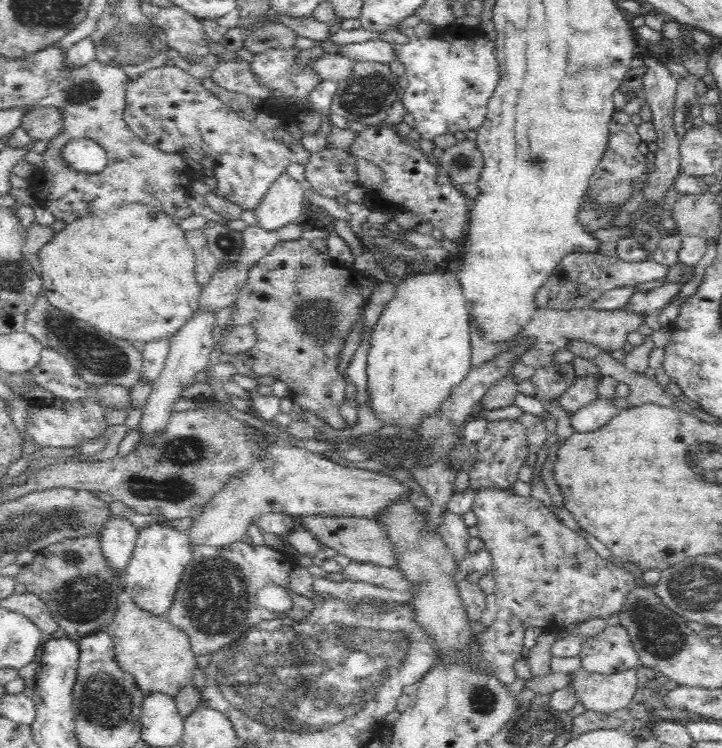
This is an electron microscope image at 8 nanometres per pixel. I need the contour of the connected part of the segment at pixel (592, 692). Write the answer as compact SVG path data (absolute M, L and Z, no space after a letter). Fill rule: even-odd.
M639 667L628 668L626 671L604 675L580 668L571 673L571 684L586 710L610 714L631 703L637 689L638 670Z

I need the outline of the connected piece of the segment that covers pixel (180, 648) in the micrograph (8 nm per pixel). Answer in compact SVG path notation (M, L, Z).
M123 597L112 624L105 629L114 641L118 665L136 679L145 697L156 692L175 697L184 686L191 684L197 657L192 653L189 636L166 616L154 616Z

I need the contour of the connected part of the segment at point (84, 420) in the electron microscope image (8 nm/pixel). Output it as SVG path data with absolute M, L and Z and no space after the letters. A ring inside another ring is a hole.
M97 398L68 401L62 408L56 409L52 405L40 407L34 413L28 412L27 434L39 446L69 447L80 446L98 435L106 433L105 408Z

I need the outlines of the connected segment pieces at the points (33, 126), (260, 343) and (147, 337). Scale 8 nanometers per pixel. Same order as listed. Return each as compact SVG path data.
M46 106L46 108L34 108L26 113L21 125L34 141L49 141L60 134L62 122L64 122L63 112L58 108Z
M301 237L297 240L286 240L277 242L276 246L269 252L264 258L261 258L250 268L248 272L248 278L244 282L244 288L241 288L236 302L234 302L232 318L228 325L248 325L254 328L256 331L256 344L253 344L252 348L249 348L246 352L237 354L232 361L237 372L244 376L251 376L256 378L257 376L272 376L275 380L281 380L288 387L289 397L296 403L300 404L303 410L308 410L308 412L313 412L322 418L326 424L329 424L334 430L344 430L348 427L346 421L340 414L340 406L344 402L344 388L346 388L346 381L344 381L344 375L338 372L338 363L340 359L340 352L346 344L346 338L350 336L354 324L358 322L365 312L366 305L369 303L370 296L373 291L377 288L377 281L372 279L370 276L366 276L360 271L357 271L352 266L341 267L332 263L330 258L328 258L325 253L320 253L316 248L313 248L308 239Z
M126 204L112 213L92 213L72 222L72 224L66 224L62 232L57 232L52 240L40 249L36 265L41 277L42 294L47 297L52 306L60 308L64 312L70 312L70 316L74 316L78 320L86 320L90 326L110 332L110 334L127 340L129 343L138 342L143 345L146 342L156 342L162 338L169 338L181 326L184 326L184 323L193 318L198 306L200 306L201 292L200 283L196 281L194 251L188 246L185 232L182 231L177 219L148 204Z

